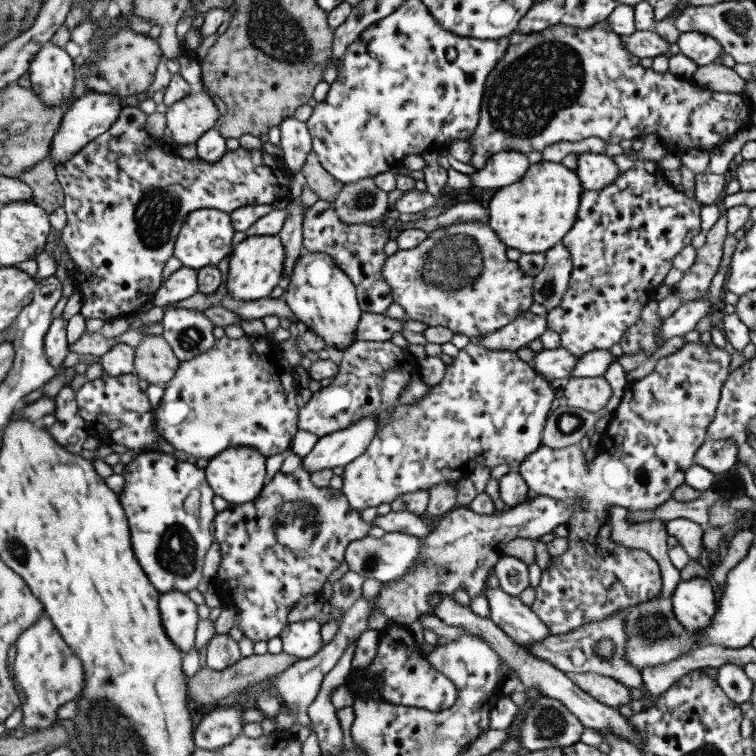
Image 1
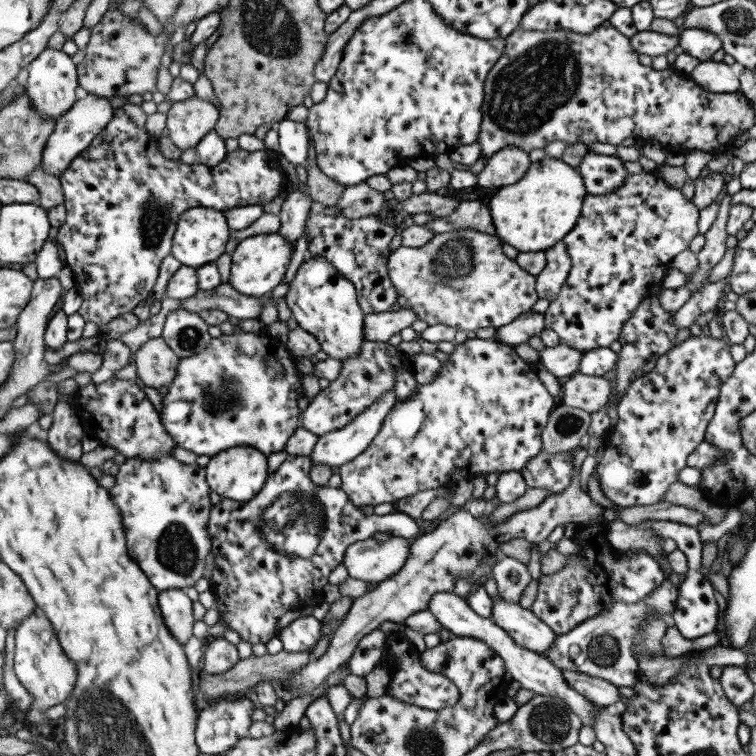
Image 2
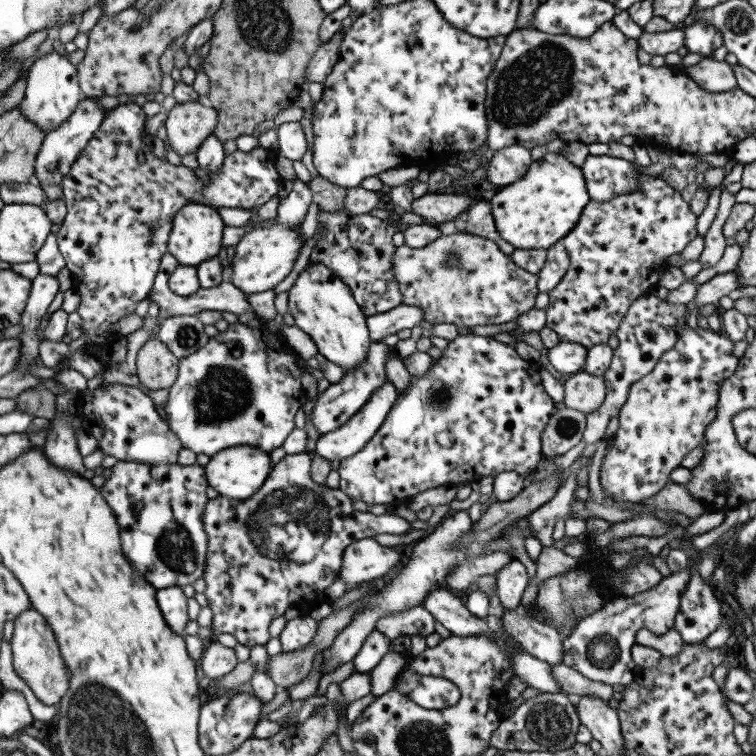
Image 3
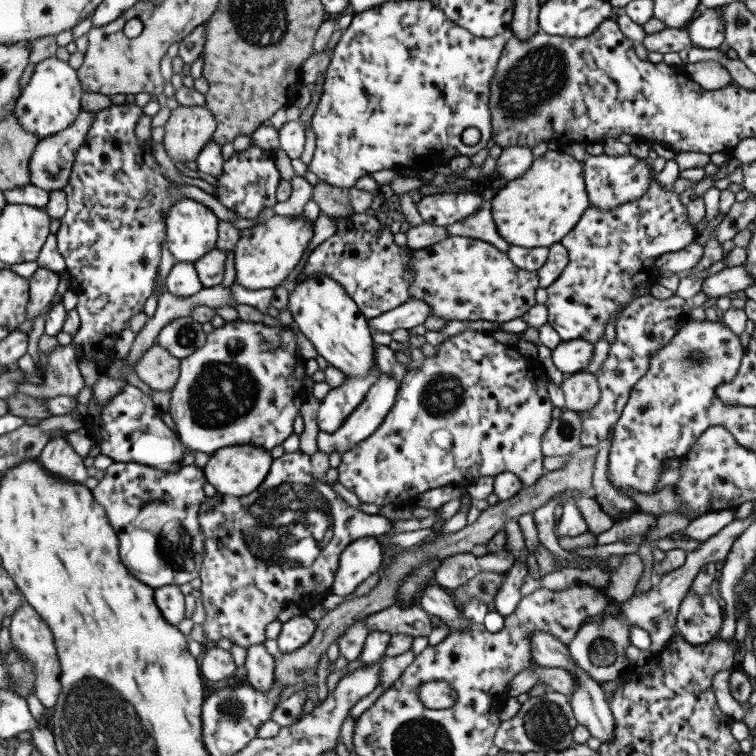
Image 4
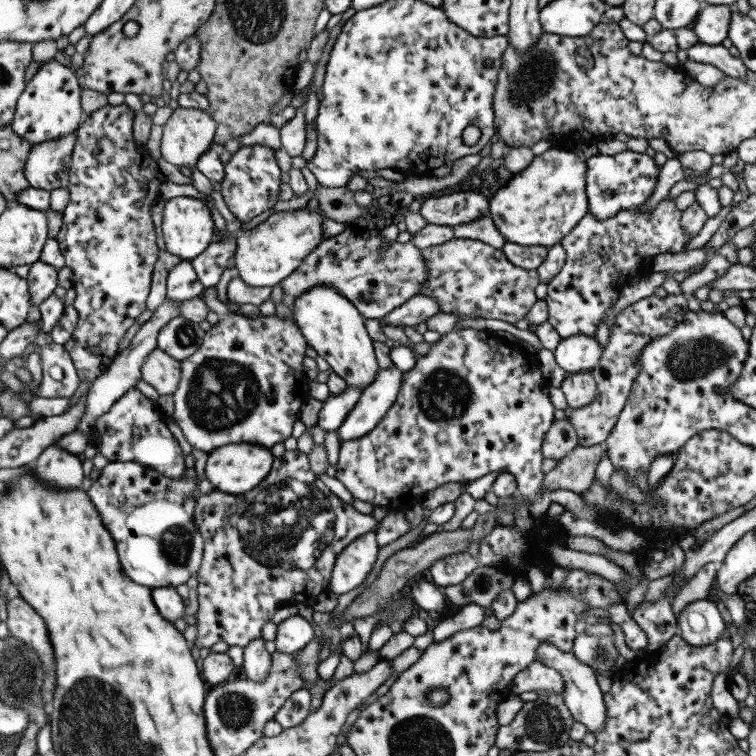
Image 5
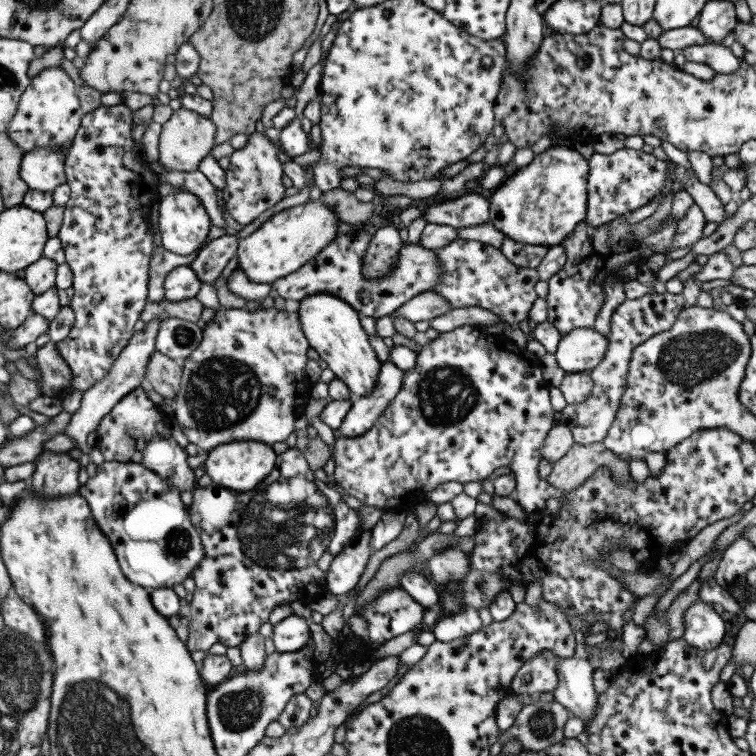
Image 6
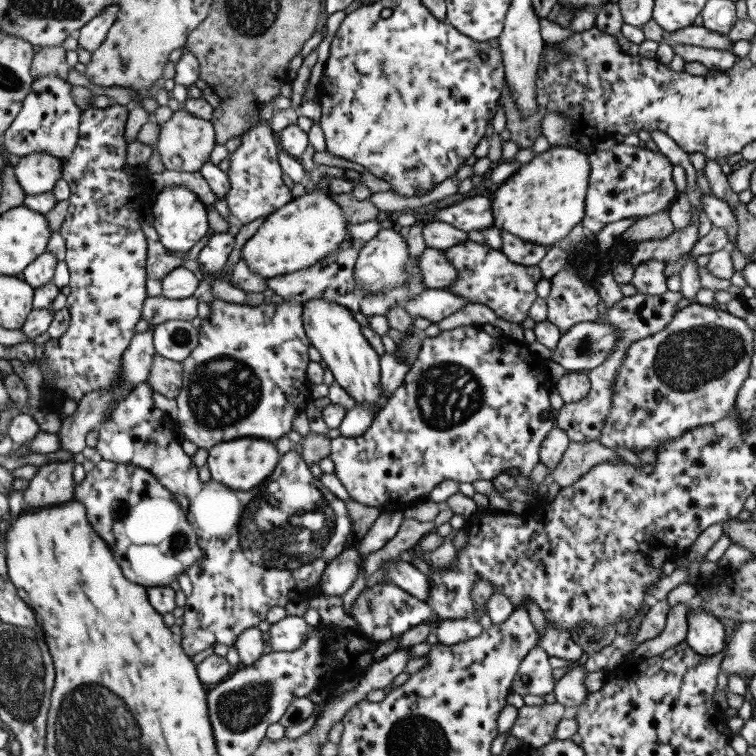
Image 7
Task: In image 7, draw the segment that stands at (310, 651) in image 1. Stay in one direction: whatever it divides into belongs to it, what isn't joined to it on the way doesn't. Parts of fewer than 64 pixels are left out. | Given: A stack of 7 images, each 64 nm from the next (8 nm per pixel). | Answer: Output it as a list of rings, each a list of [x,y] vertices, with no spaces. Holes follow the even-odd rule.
[[[287,615],[269,628],[272,650],[276,652],[292,652],[304,644],[310,625],[304,617]]]

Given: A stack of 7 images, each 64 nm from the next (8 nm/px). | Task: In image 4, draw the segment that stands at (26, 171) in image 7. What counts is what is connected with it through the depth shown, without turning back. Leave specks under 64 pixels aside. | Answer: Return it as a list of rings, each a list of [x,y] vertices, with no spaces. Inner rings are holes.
[[[81,108],[80,114],[72,123],[72,126],[68,126],[56,134],[51,134],[38,141],[29,162],[31,184],[46,191],[60,190],[68,184],[77,150],[85,141],[85,134],[87,133],[95,114],[96,112]]]

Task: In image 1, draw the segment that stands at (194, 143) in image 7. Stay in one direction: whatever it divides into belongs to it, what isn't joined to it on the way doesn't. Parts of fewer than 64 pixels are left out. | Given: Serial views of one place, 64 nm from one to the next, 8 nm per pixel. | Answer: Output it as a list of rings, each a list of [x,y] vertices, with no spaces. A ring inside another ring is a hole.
[[[195,87],[188,96],[171,104],[165,112],[167,127],[177,146],[192,144],[213,128],[221,117],[210,93]]]

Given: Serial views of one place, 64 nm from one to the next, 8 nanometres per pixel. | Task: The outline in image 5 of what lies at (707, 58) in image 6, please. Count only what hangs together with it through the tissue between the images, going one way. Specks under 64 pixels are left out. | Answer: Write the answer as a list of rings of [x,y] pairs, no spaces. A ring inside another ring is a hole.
[[[698,43],[687,50],[687,60],[711,64],[721,70],[725,76],[743,79],[747,73],[747,66],[740,57],[734,57],[722,44],[709,45]]]

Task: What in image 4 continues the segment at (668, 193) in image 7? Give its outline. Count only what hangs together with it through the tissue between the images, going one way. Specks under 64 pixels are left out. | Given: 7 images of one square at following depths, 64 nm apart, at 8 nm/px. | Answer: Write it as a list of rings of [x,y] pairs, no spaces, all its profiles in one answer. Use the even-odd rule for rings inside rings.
[[[606,153],[587,155],[583,163],[585,187],[591,206],[608,212],[621,204],[639,200],[647,192],[654,179],[651,163],[629,153],[628,155],[609,156]]]

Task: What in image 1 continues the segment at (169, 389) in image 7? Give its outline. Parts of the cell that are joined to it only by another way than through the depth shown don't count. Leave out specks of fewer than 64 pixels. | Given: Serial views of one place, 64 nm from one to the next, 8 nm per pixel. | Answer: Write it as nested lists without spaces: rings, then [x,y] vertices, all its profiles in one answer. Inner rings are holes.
[[[146,335],[135,348],[136,376],[148,384],[170,383],[178,368],[178,358],[162,335]]]

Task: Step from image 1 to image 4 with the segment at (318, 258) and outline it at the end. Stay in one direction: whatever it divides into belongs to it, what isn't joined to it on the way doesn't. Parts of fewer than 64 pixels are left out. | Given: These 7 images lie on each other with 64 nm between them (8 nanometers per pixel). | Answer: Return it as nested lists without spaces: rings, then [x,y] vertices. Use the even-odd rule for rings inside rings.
[[[324,272],[314,275],[295,283],[287,308],[292,312],[294,326],[329,365],[342,371],[345,377],[368,377],[374,367],[376,344],[370,335],[369,319],[360,313],[356,302],[344,291],[344,286]]]

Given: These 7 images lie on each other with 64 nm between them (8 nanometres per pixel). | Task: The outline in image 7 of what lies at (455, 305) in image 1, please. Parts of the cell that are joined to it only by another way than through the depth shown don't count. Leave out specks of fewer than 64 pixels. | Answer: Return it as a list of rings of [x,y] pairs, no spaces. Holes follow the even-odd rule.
[[[466,240],[443,251],[446,260],[458,270],[458,279],[446,290],[464,298],[467,303],[484,304],[508,322],[523,321],[537,300],[536,285],[543,280],[539,266],[522,266],[510,262],[501,250]]]

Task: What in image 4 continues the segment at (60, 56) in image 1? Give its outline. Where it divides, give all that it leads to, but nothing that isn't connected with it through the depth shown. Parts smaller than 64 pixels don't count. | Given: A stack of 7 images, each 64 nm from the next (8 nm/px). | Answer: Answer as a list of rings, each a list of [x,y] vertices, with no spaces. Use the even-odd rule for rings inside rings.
[[[53,56],[35,65],[33,75],[17,98],[14,113],[24,130],[42,140],[72,126],[80,114],[83,93],[77,70]]]

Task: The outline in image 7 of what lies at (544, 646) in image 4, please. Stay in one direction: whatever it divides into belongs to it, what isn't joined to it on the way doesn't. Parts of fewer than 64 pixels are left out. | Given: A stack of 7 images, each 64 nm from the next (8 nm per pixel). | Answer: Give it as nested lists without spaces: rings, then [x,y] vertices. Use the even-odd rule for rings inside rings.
[[[584,664],[569,666],[568,673],[564,675],[554,685],[553,693],[556,700],[564,707],[580,708],[584,699],[588,696],[588,690],[584,687],[584,677],[586,671],[584,671]]]

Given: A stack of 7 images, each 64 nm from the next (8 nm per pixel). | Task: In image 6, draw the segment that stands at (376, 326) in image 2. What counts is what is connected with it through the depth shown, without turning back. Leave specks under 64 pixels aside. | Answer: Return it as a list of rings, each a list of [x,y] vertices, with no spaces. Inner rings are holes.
[[[431,289],[414,296],[410,301],[400,306],[398,311],[395,311],[390,317],[392,320],[394,317],[402,317],[415,323],[420,322],[420,320],[432,320],[452,310],[453,308],[448,304],[448,300],[434,294]]]

